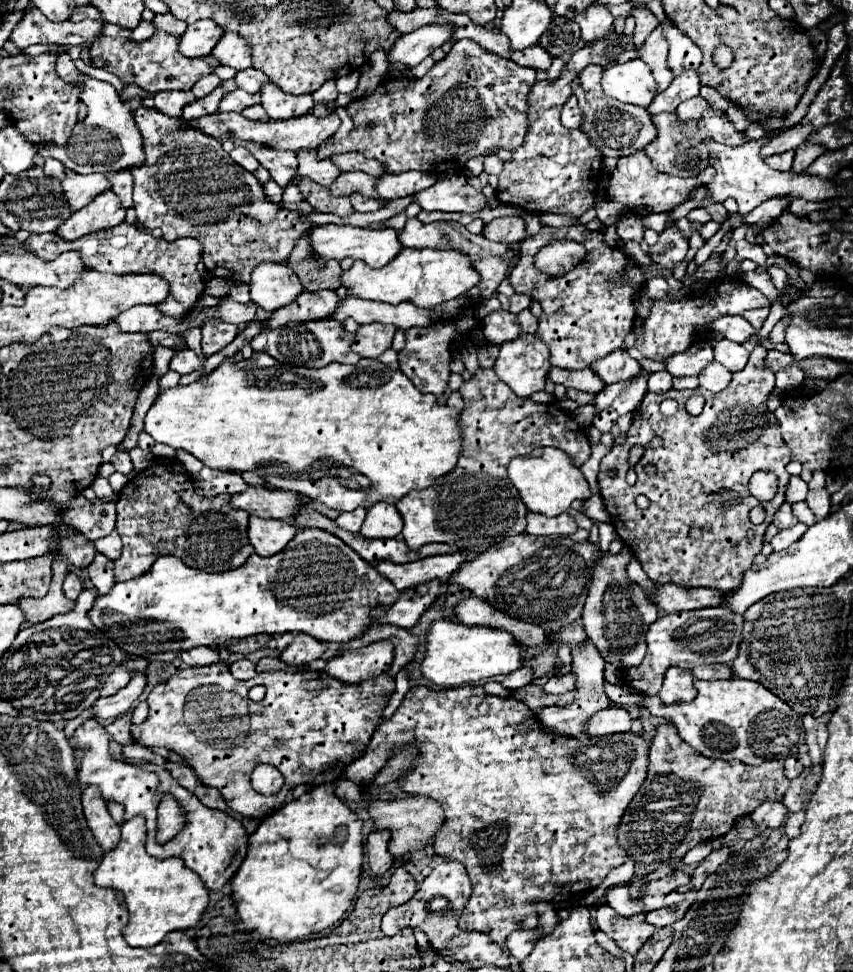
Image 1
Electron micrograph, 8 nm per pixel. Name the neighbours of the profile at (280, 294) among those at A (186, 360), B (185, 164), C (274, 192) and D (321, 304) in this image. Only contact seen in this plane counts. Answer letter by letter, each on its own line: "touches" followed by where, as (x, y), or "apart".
A: apart
B: touches (261, 263)
C: apart
D: touches (288, 302)

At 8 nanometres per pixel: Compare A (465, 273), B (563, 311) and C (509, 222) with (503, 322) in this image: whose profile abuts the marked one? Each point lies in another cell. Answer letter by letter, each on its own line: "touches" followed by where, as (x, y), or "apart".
A: apart
B: apart
C: apart

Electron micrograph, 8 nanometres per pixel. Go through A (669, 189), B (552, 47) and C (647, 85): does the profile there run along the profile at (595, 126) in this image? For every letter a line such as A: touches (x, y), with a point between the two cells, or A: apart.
A: touches (631, 153)
B: apart
C: touches (614, 98)

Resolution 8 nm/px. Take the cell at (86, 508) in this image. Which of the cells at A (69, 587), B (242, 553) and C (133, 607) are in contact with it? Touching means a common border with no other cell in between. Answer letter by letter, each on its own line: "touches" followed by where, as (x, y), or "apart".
A: apart
B: touches (115, 511)
C: apart

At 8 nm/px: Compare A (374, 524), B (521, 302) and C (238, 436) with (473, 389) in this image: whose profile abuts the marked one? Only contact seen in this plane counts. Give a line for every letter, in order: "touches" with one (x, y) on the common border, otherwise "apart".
A: touches (401, 516)
B: apart
C: touches (445, 473)

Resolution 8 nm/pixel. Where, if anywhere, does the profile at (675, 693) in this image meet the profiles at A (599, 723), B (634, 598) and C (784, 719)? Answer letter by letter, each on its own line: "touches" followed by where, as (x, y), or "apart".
A: apart
B: apart
C: touches (680, 702)

